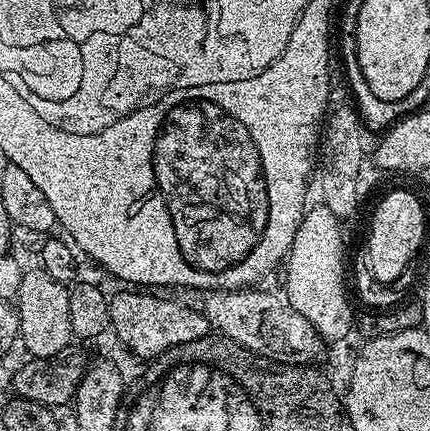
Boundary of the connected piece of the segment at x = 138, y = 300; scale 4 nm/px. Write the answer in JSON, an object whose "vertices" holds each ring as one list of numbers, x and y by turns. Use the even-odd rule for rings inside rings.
{"vertices":[[124,291,114,294,109,301,111,306,110,328,113,330,113,333,115,329,116,335,119,336,120,343,123,344,125,348,132,349,139,357,156,359,167,353,171,348,185,347,193,339,208,336,209,326,206,315,199,309,189,307,186,300,179,299,179,301,174,301,171,297,174,296,160,295,155,291]]}

